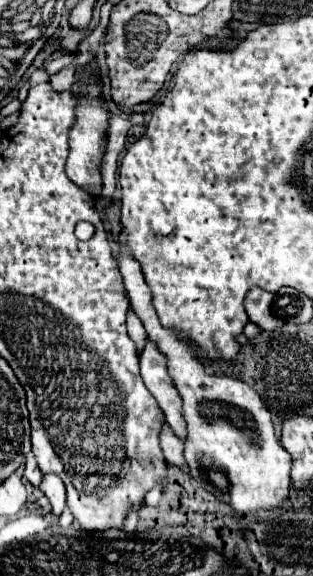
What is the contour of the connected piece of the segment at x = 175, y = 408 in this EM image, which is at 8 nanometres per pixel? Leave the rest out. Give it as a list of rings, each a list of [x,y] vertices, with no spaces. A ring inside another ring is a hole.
[[[147,342],[139,360],[141,360],[141,378],[147,390],[155,396],[157,404],[161,406],[167,424],[175,430],[175,434],[181,440],[185,440],[185,420],[181,416],[181,400],[167,374],[163,354],[157,350],[157,346],[151,346],[151,342]]]

